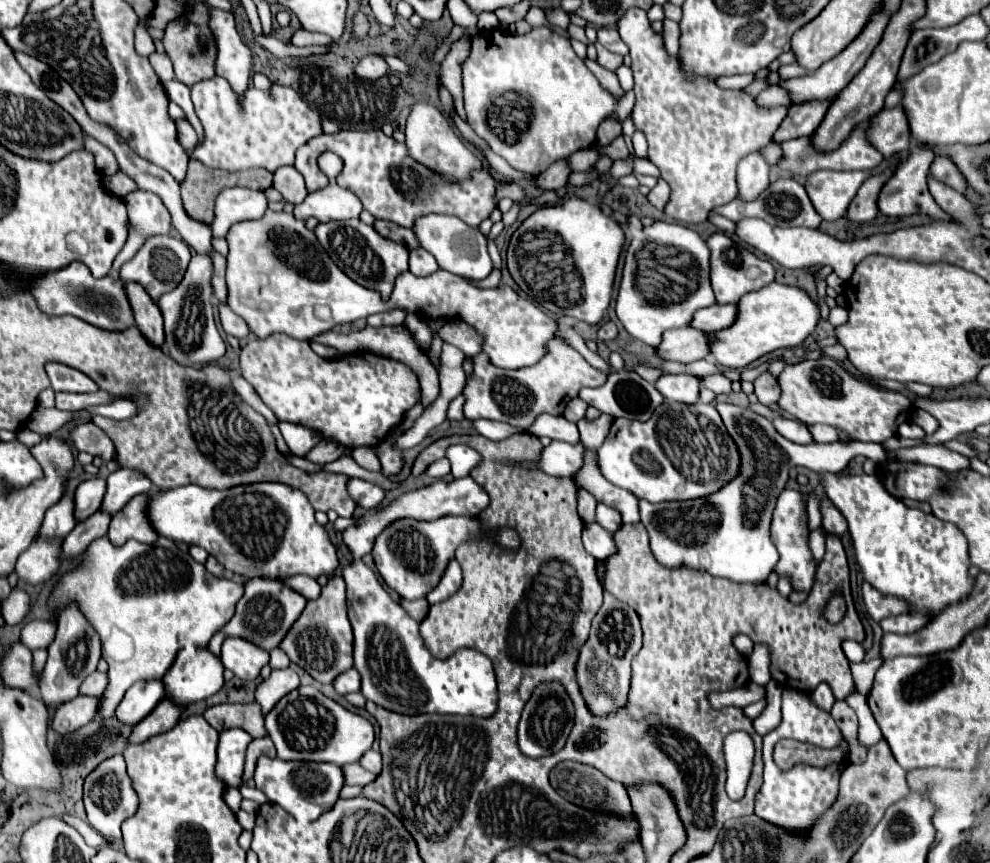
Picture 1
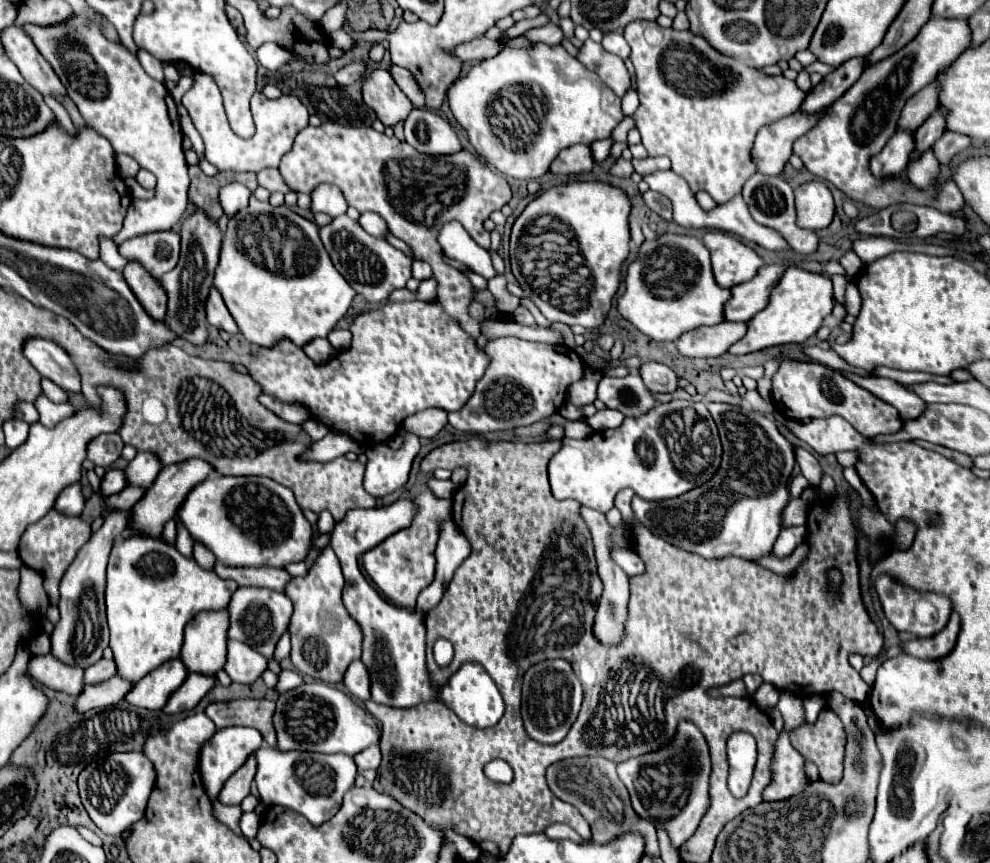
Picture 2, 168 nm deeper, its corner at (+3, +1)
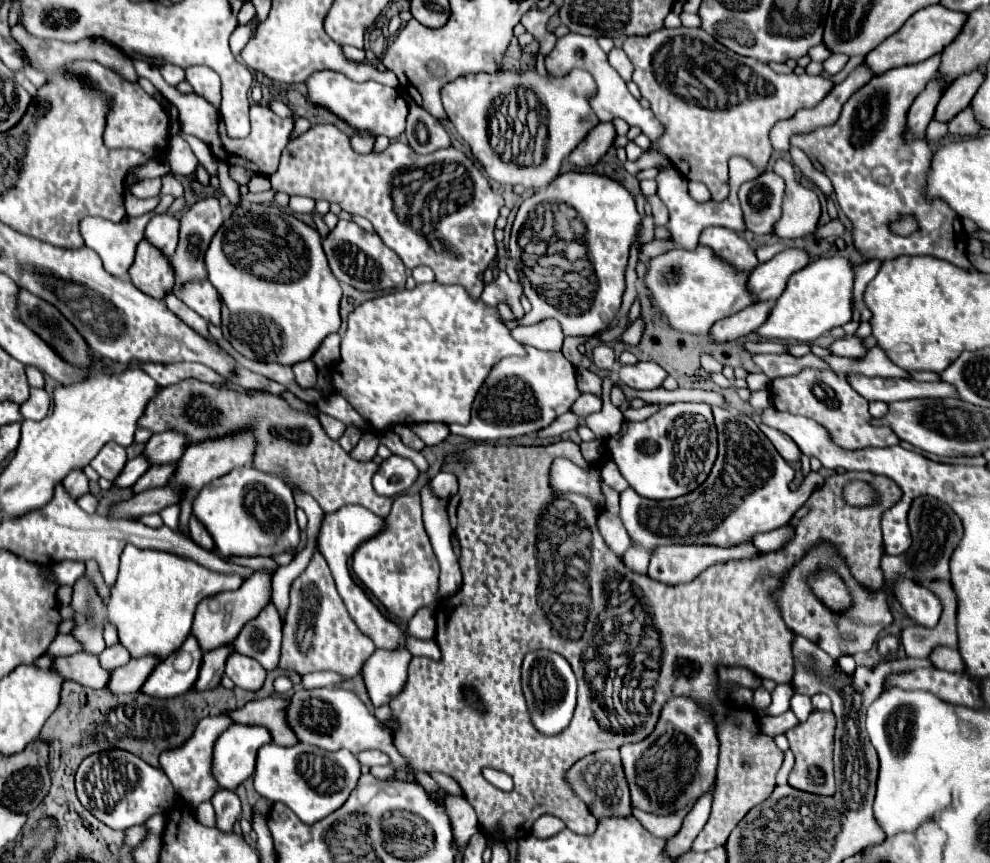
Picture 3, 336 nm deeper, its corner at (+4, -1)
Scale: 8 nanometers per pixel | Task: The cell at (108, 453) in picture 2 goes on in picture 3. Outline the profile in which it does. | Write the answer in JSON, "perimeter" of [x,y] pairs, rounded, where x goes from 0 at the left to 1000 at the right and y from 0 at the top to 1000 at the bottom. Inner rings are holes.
{"perimeter":[[[109,512],[109,514],[97,526],[97,531],[91,535],[91,540],[93,540],[101,552],[105,552],[105,554],[111,556],[111,559],[121,549],[121,545],[125,542],[125,538],[127,538],[127,521],[125,521],[123,517],[119,517],[119,514],[115,514],[115,512]]]}

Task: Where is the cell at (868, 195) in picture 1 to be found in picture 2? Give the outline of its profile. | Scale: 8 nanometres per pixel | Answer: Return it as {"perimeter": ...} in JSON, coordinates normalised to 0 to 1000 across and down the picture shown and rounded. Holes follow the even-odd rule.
{"perimeter":[[[906,151],[902,160],[896,165],[896,169],[884,183],[880,183],[880,199],[884,204],[912,202],[922,174],[924,174],[922,153]]]}

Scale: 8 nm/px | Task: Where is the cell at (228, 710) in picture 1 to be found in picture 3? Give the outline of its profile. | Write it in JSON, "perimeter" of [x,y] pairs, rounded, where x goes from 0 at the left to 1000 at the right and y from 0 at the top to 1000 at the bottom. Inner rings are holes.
{"perimeter":[[[267,809],[251,813],[242,823],[226,823],[226,830],[232,830],[238,839],[261,839],[269,841],[275,851],[275,860],[281,864],[297,864],[301,857],[297,857],[297,848],[289,844],[287,837],[287,823],[291,811],[289,809]]]}

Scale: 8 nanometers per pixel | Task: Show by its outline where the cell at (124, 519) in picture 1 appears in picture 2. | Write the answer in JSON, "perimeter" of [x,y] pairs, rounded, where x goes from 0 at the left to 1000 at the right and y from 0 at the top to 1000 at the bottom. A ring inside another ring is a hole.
{"perimeter":[[[199,531],[167,540],[161,547],[161,552],[157,554],[157,559],[148,565],[148,572],[132,589],[132,605],[130,605],[130,610],[138,612],[138,614],[153,616],[155,621],[163,619],[165,616],[165,607],[169,603],[177,600],[177,591],[181,591],[181,586],[185,584],[185,577],[191,572],[191,568],[195,568],[201,559],[205,559],[213,547],[217,547],[217,542],[211,535],[199,533]]]}

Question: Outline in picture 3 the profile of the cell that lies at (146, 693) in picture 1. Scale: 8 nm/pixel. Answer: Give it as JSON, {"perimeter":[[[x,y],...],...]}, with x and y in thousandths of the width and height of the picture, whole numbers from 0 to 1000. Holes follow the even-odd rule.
{"perimeter":[[[190,737],[186,744],[186,756],[190,756],[194,760],[194,772],[190,774],[190,779],[178,779],[174,772],[176,758],[172,758],[168,765],[164,765],[154,781],[149,783],[149,788],[143,795],[143,802],[147,806],[154,809],[174,809],[180,804],[190,802],[200,783],[200,774],[204,767],[204,756],[200,756],[200,746],[196,742],[196,737]]]}

